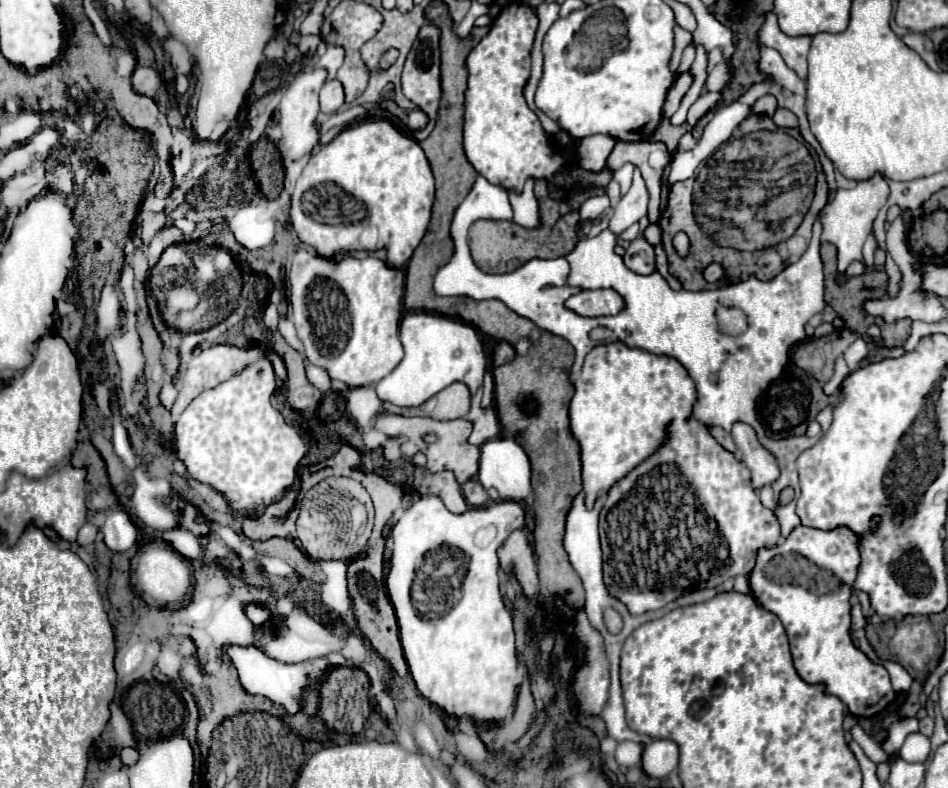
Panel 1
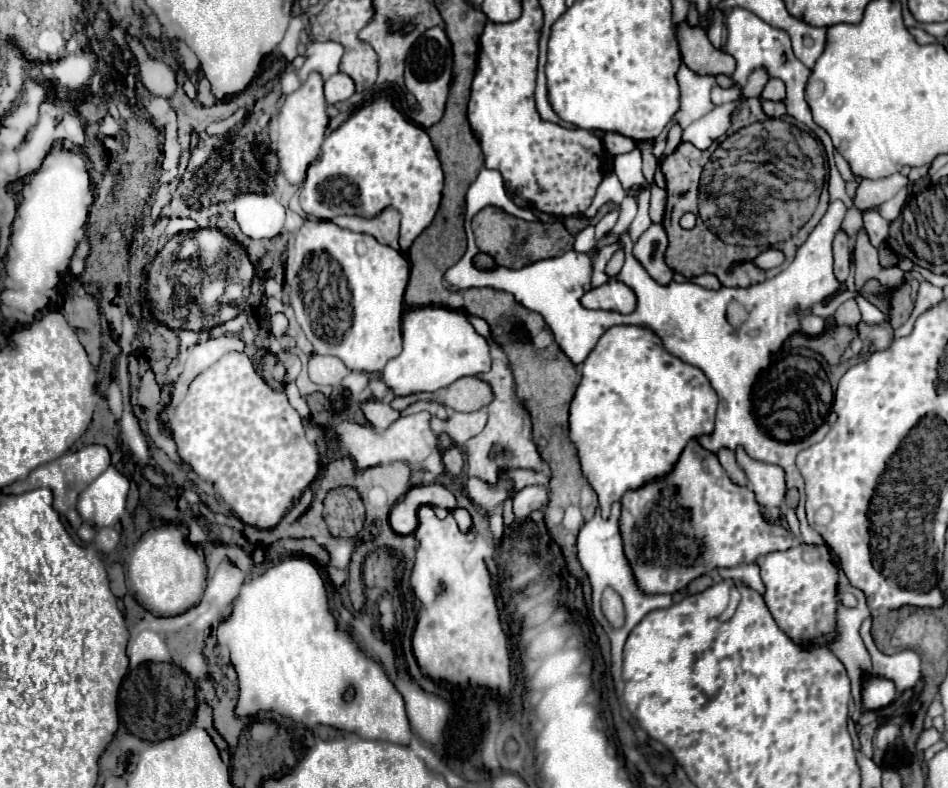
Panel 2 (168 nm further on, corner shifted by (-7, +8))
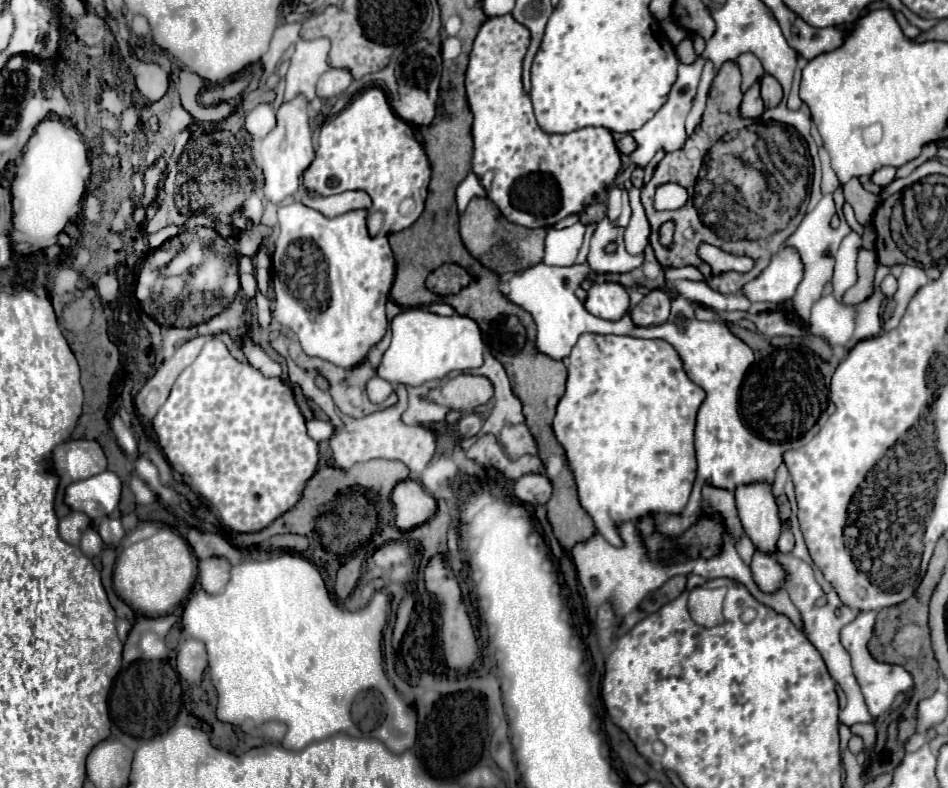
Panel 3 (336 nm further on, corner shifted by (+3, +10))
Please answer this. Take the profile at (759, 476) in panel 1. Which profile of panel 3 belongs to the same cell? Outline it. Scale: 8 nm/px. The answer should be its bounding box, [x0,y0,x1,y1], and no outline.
[736,483,780,551]

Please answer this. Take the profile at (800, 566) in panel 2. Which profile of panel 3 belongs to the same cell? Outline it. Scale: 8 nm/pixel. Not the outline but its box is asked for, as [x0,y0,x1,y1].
[750,551,786,593]

